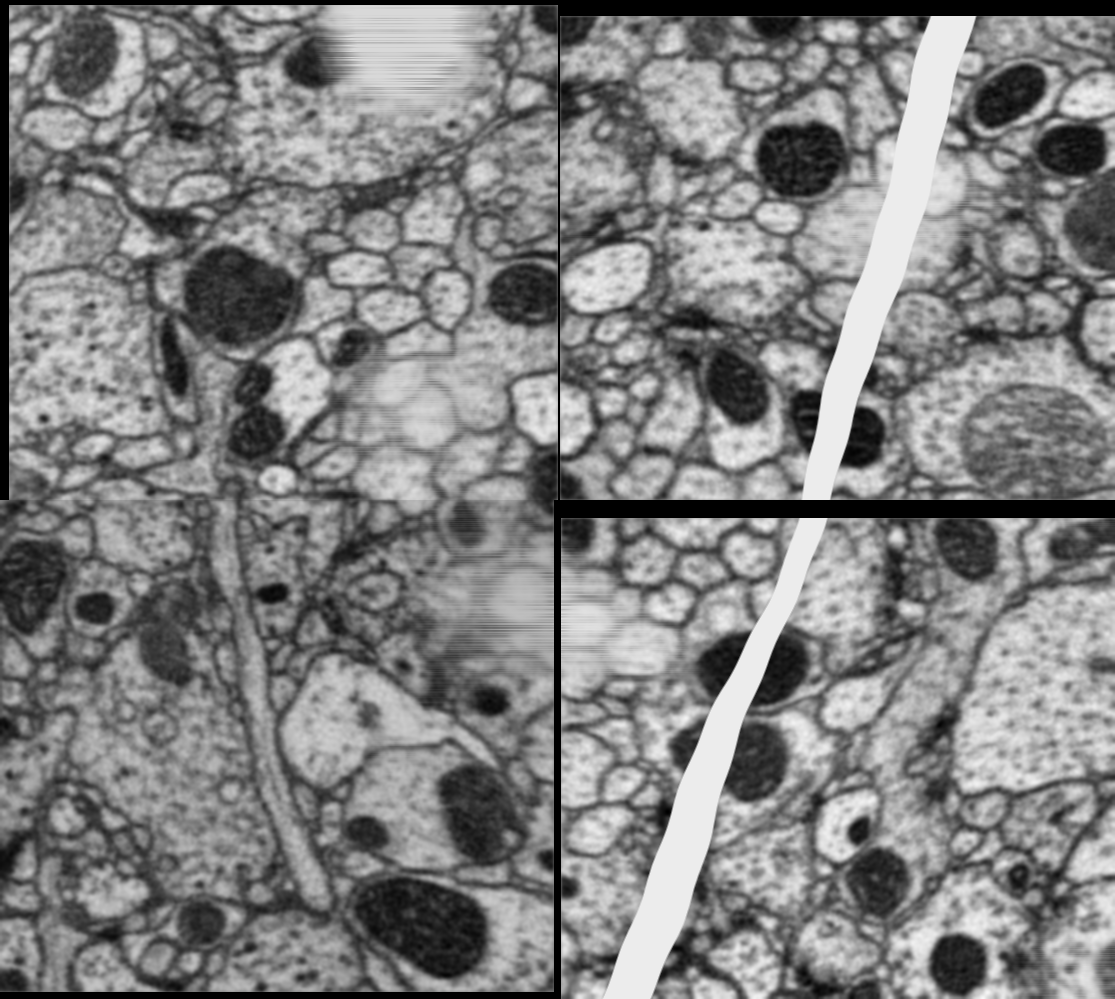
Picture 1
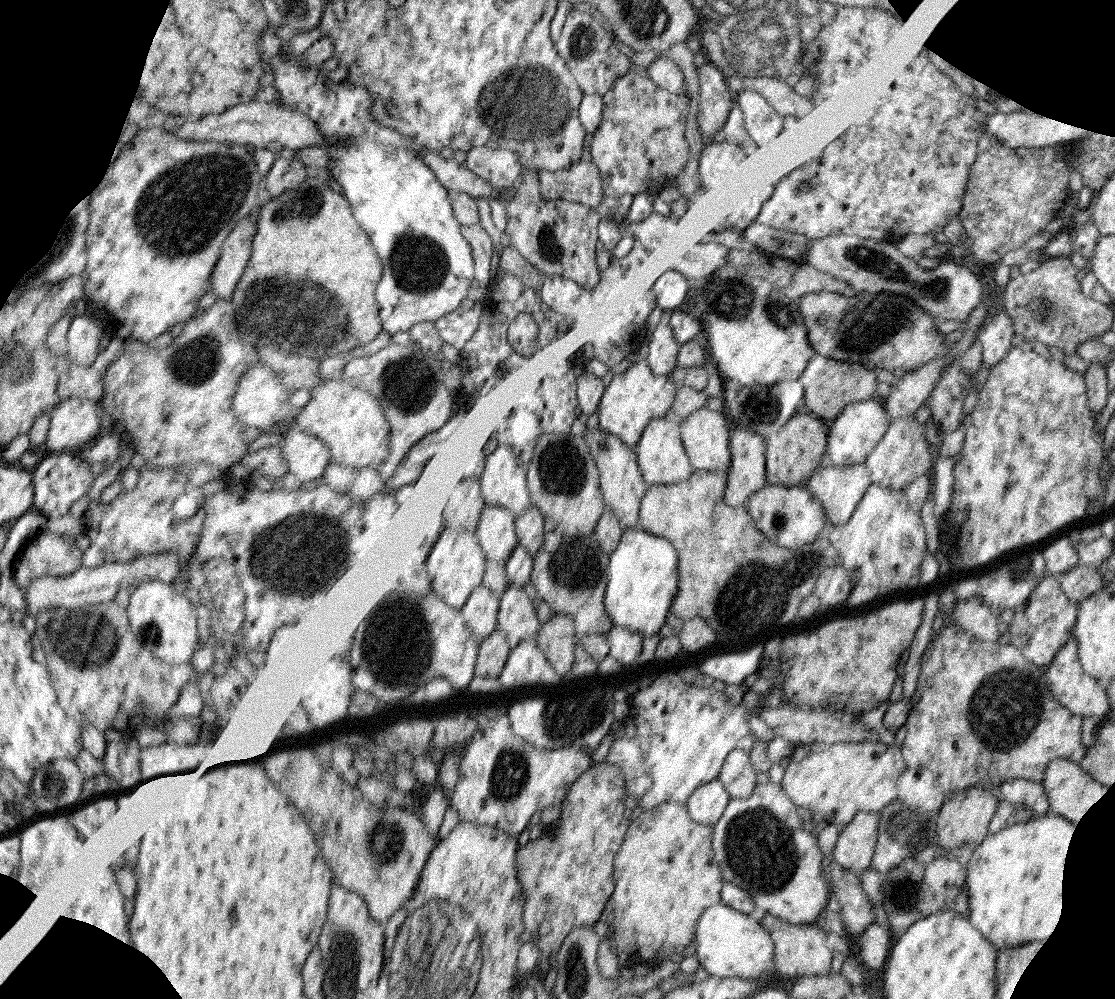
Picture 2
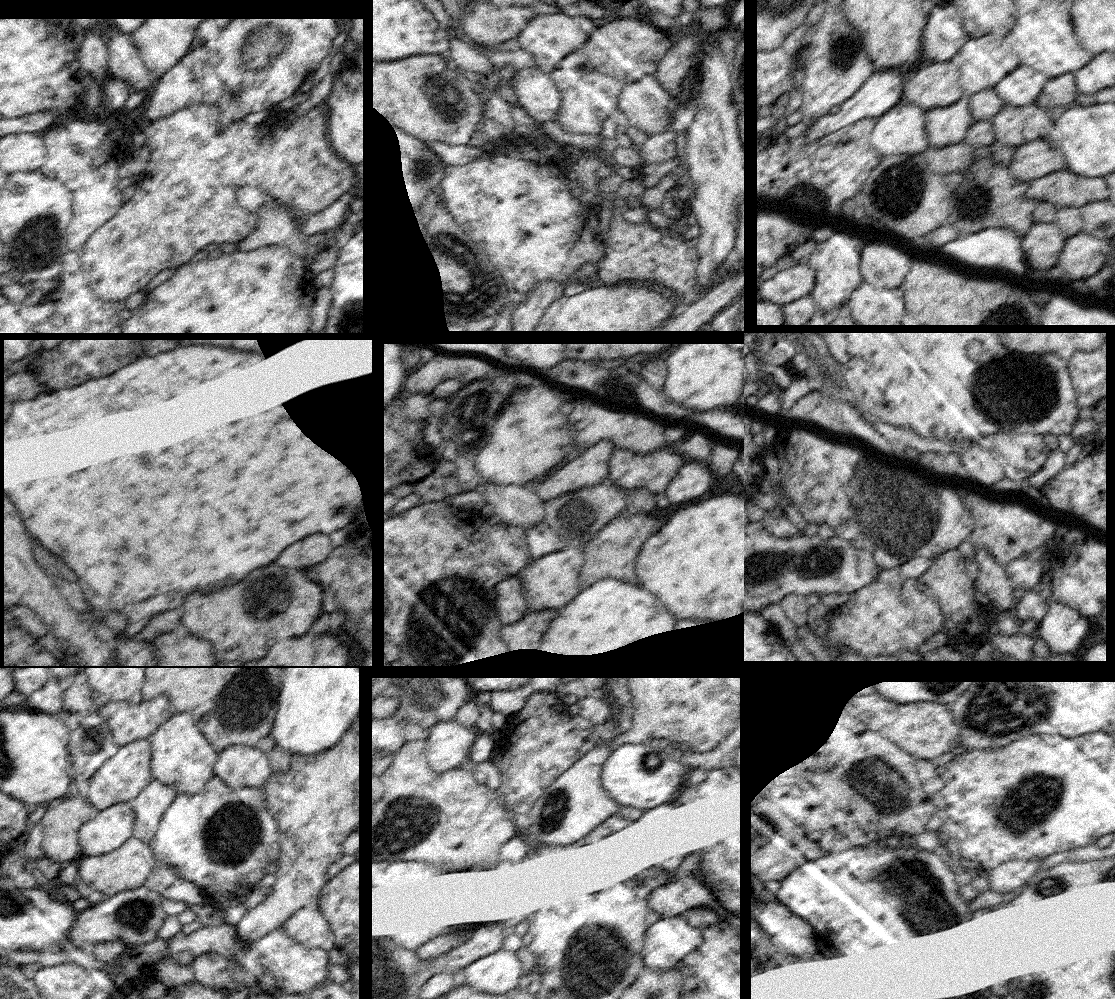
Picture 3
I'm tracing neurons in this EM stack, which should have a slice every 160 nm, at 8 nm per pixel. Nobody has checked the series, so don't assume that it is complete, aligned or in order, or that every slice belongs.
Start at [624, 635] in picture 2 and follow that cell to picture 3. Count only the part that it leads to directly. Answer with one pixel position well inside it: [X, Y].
[1044, 244]

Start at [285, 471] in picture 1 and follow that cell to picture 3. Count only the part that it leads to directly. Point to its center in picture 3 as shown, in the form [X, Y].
[1062, 631]

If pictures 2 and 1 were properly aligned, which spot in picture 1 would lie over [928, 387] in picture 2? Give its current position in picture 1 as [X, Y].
[294, 225]

